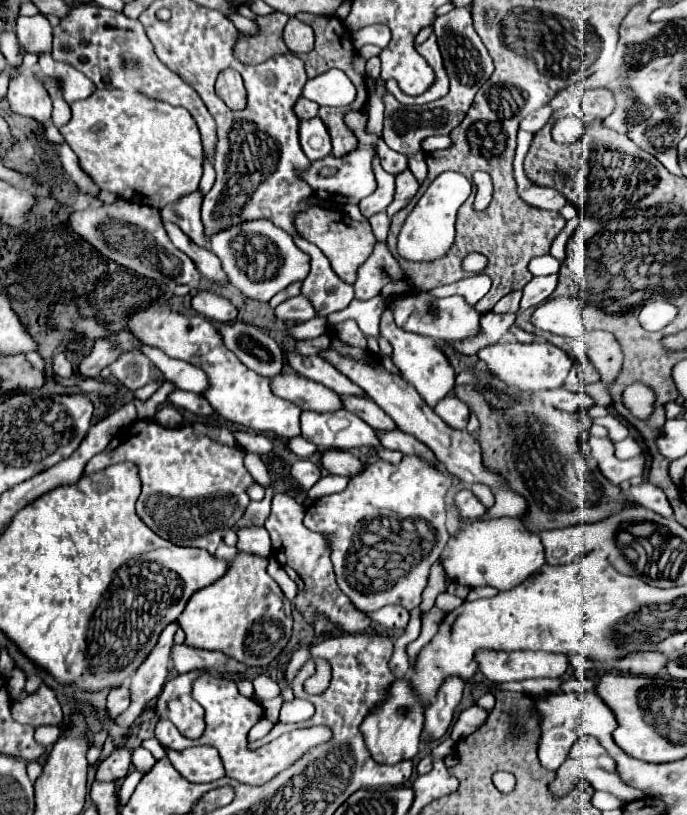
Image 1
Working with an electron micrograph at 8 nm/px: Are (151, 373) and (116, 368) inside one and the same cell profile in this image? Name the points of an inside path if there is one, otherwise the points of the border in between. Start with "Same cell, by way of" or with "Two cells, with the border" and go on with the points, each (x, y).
Same cell, by way of (134, 368)

